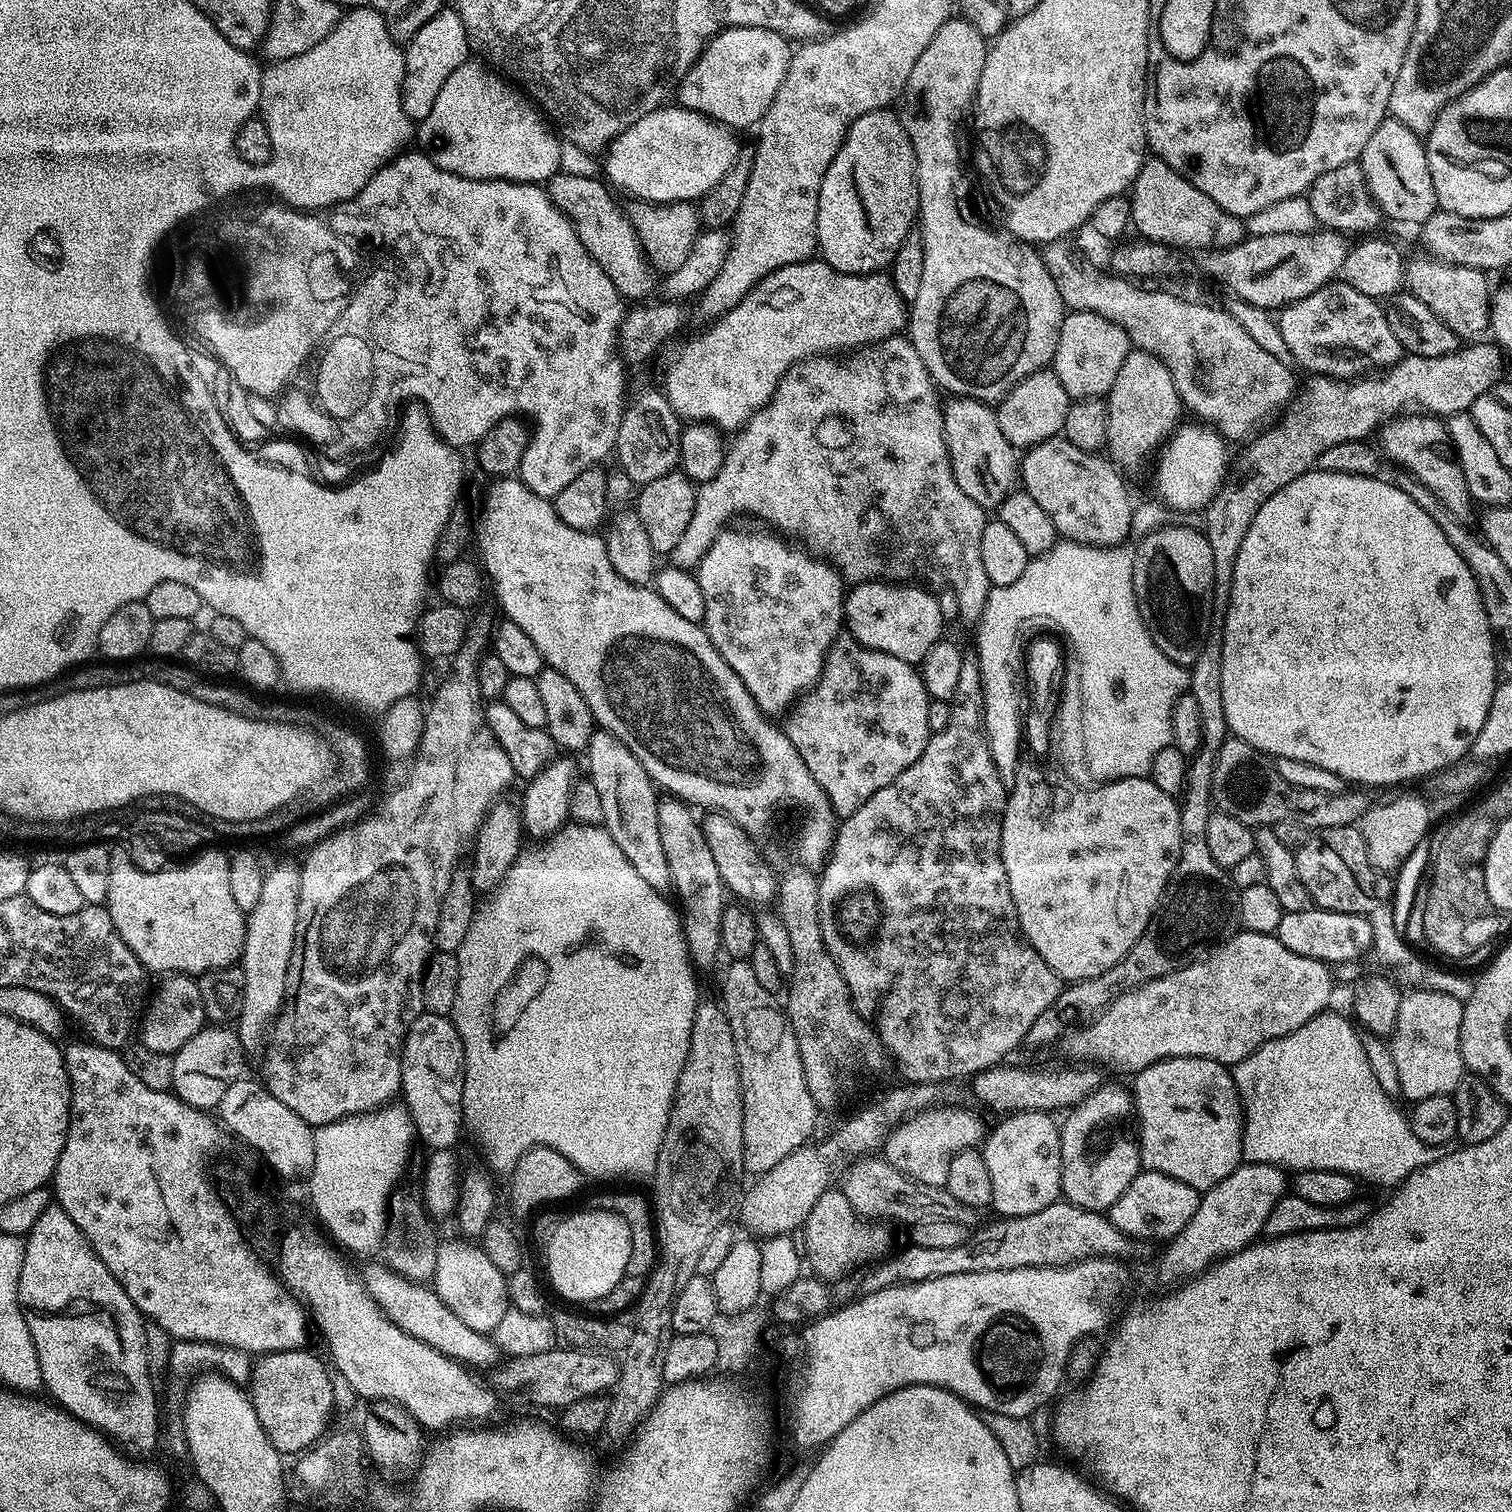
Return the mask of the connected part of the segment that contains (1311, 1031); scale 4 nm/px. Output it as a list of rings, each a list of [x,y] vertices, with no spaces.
[[[1325,1010],[1320,1015],[1310,1018],[1306,1026],[1286,1034],[1282,1038],[1274,1038],[1262,1046],[1258,1046],[1242,1062],[1238,1062],[1232,1069],[1232,1081],[1236,1084],[1236,1093],[1240,1096],[1240,1102],[1244,1109],[1244,1155],[1243,1159],[1249,1164],[1272,1164],[1275,1168],[1291,1170],[1293,1173],[1302,1171],[1338,1171],[1346,1175],[1364,1179],[1368,1184],[1381,1184],[1387,1190],[1395,1189],[1411,1172],[1418,1168],[1430,1166],[1432,1162],[1438,1162],[1445,1156],[1443,1147],[1433,1146],[1422,1142],[1414,1134],[1409,1119],[1400,1114],[1395,1108],[1394,1100],[1383,1092],[1382,1087],[1378,1086],[1378,1080],[1374,1078],[1374,1073],[1370,1070],[1370,1065],[1366,1058],[1366,1051],[1361,1042],[1361,1033],[1357,1025],[1351,1019],[1339,1016],[1333,1010]]]

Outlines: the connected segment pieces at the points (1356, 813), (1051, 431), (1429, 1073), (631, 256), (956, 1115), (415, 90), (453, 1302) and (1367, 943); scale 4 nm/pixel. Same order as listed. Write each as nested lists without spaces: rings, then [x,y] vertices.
[[[1226,739],[1214,762],[1212,804],[1215,811],[1238,818],[1238,822],[1247,824],[1253,830],[1271,828],[1278,822],[1298,822],[1309,830],[1355,825],[1370,807],[1370,799],[1364,793],[1367,791],[1352,791],[1356,792],[1348,790],[1337,794],[1290,786],[1290,782],[1276,772],[1275,763],[1245,740]]]
[[[1047,367],[1019,380],[1005,396],[1000,397],[994,411],[1002,434],[1006,434],[1012,447],[1017,450],[1027,450],[1038,442],[1044,442],[1063,433],[1069,403],[1070,397],[1066,394],[1066,390],[1062,390],[1062,382],[1058,382],[1055,372],[1052,371],[1051,367]]]
[[[1412,990],[1401,995],[1396,1028],[1390,1037],[1395,1069],[1401,1082],[1400,1096],[1415,1102],[1455,1093],[1466,1069],[1460,1049],[1464,1006],[1449,994]]]
[[[561,173],[547,181],[546,191],[554,202],[554,206],[562,210],[564,217],[574,226],[590,258],[594,258],[594,262],[598,262],[598,266],[606,270],[606,278],[614,282],[614,290],[618,290],[620,297],[628,302],[640,302],[648,298],[643,296],[650,295],[655,284],[657,287],[657,273],[640,248],[635,223],[630,219],[629,213],[627,216],[616,205],[617,197],[613,195],[609,187],[596,176],[578,178],[577,175]]]
[[[936,1108],[904,1121],[888,1135],[886,1159],[902,1175],[908,1176],[917,1184],[942,1186],[946,1180],[949,1156],[953,1152],[961,1152],[963,1148],[977,1147],[985,1135],[986,1128],[980,1125],[978,1117],[970,1116],[966,1112],[956,1112],[954,1108]]]
[[[444,6],[407,41],[404,48],[404,81],[400,91],[402,110],[406,110],[414,122],[424,120],[438,99],[442,86],[446,86],[446,78],[469,60],[466,26],[462,26],[462,18],[454,9]]]
[[[441,1243],[437,1247],[432,1287],[442,1298],[442,1302],[445,1302],[446,1306],[450,1306],[454,1314],[466,1326],[469,1326],[470,1330],[478,1330],[484,1335],[493,1333],[508,1309],[505,1304],[507,1297],[506,1276],[476,1246],[468,1248],[460,1244]]]
[[[1315,906],[1306,911],[1284,913],[1278,930],[1274,934],[1282,942],[1282,946],[1291,953],[1322,960],[1327,964],[1352,962],[1366,952],[1368,954],[1373,947],[1372,926],[1369,917],[1362,914],[1352,915],[1345,912],[1326,911]]]

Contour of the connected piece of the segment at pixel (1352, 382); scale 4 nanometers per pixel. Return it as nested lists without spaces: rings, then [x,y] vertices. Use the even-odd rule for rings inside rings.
[[[1480,342],[1469,343],[1472,344],[1469,348],[1468,345],[1461,347],[1459,352],[1442,358],[1404,354],[1395,364],[1389,364],[1383,370],[1355,378],[1313,375],[1305,388],[1303,385],[1296,412],[1283,417],[1285,420],[1281,428],[1274,426],[1261,431],[1251,441],[1253,444],[1244,452],[1244,469],[1240,477],[1233,484],[1232,481],[1225,483],[1211,504],[1203,509],[1202,531],[1214,554],[1210,593],[1212,608],[1220,608],[1220,612],[1226,614],[1234,562],[1238,558],[1242,538],[1246,538],[1246,530],[1250,530],[1250,522],[1254,514],[1258,514],[1262,502],[1278,494],[1278,490],[1294,482],[1294,478],[1313,471],[1320,455],[1330,450],[1330,446],[1338,446],[1338,442],[1364,440],[1376,427],[1379,429],[1405,414],[1447,418],[1456,412],[1468,412],[1478,394],[1486,394],[1490,386],[1501,383],[1500,371],[1505,361],[1500,349],[1492,342],[1476,343]]]

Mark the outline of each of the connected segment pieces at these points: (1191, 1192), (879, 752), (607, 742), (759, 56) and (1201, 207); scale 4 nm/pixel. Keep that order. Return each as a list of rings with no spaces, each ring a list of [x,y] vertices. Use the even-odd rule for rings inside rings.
[[[1142,1170],[1122,1194],[1122,1198],[1114,1202],[1110,1210],[1110,1219],[1118,1231],[1131,1236],[1137,1242],[1143,1240],[1167,1242],[1184,1229],[1190,1218],[1194,1218],[1194,1210],[1198,1210],[1201,1195],[1194,1186],[1186,1186],[1186,1182],[1178,1182],[1176,1178],[1170,1178],[1161,1172]]]
[[[851,638],[837,639],[832,645],[824,657],[824,671],[816,687],[804,699],[791,713],[793,716],[786,725],[786,731],[806,770],[820,788],[823,799],[837,817],[854,814],[870,797],[878,794],[882,786],[890,786],[902,770],[918,762],[928,744],[930,697],[924,690],[917,669],[902,658],[863,648]]]
[[[607,730],[593,731],[592,737],[588,739],[586,757],[588,756],[587,779],[594,786],[594,790],[601,799],[603,827],[614,839],[615,845],[625,854],[627,861],[634,866],[638,876],[656,892],[664,894],[671,889],[672,879],[670,878],[670,868],[667,865],[665,850],[662,849],[661,832],[658,826],[657,810],[659,801],[656,800],[655,785],[646,774],[642,762],[634,758],[634,754],[625,744],[615,736],[613,732]]]
[[[726,28],[704,45],[692,68],[678,81],[679,107],[700,112],[732,130],[759,125],[778,94],[778,86],[782,86],[782,78],[786,78],[792,54],[789,41],[774,30]]]
[[[1159,158],[1145,159],[1130,189],[1130,199],[1131,227],[1137,228],[1143,239],[1166,244],[1173,250],[1185,248],[1189,254],[1195,254],[1210,248],[1229,248],[1245,239],[1246,224],[1241,217],[1222,210],[1214,198],[1202,194],[1198,186],[1191,184]]]

